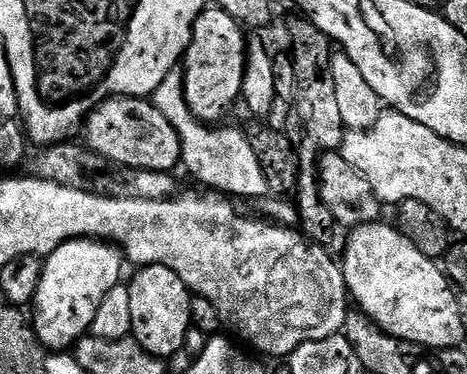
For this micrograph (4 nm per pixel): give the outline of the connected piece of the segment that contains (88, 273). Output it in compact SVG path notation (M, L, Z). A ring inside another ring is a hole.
M94 239L66 241L45 259L41 287L33 302L33 324L48 351L67 351L91 332L101 299L124 280L125 258L116 246Z

